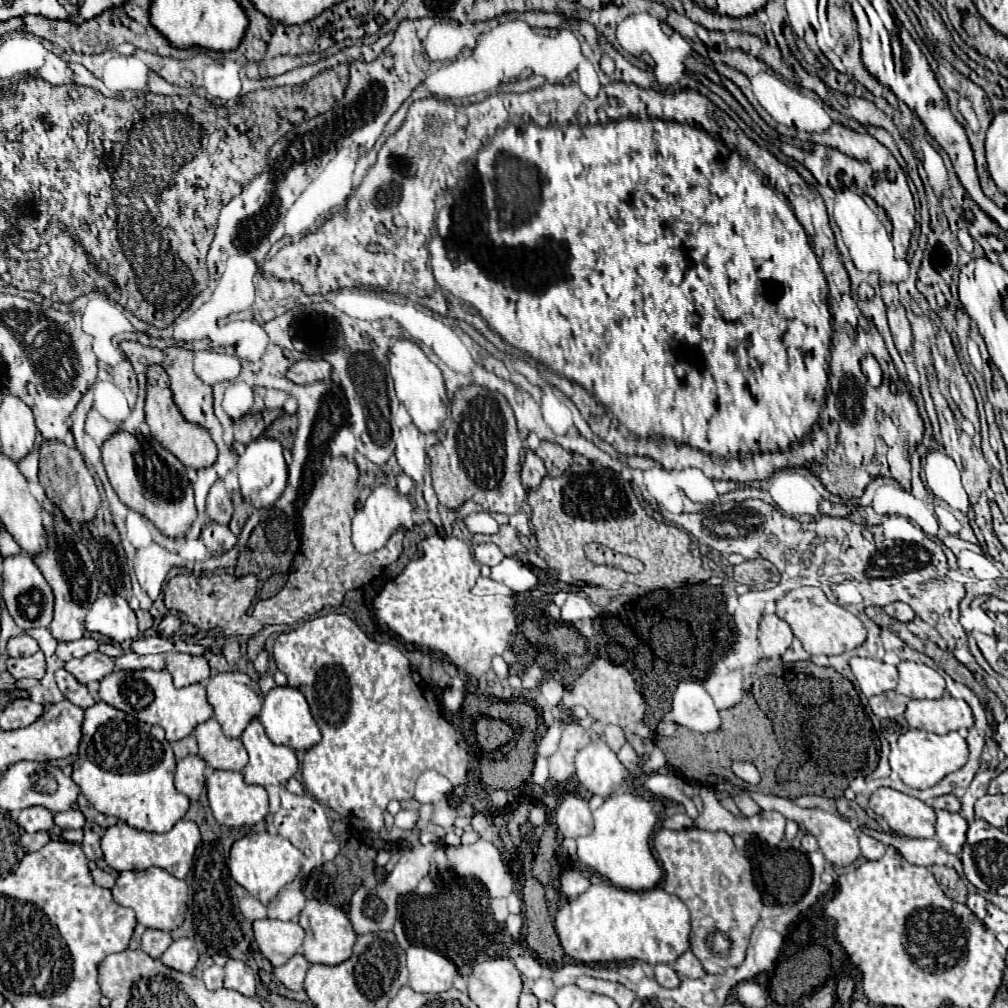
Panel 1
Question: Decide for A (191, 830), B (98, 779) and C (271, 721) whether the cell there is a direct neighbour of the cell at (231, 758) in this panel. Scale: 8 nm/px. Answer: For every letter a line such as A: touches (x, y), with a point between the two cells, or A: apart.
A: apart
B: apart
C: apart

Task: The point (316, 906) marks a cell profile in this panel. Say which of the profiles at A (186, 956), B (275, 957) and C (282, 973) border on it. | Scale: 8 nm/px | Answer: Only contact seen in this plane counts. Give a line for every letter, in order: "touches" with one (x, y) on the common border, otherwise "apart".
A: apart
B: touches (304, 935)
C: touches (305, 958)

